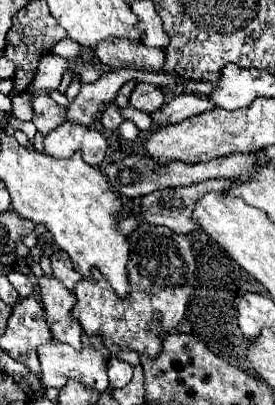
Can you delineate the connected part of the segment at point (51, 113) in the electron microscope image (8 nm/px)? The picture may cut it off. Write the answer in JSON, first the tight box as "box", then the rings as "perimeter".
{"box":[33,93,67,137],"perimeter":[[[39,93],[33,99],[33,111],[35,111],[33,123],[35,123],[37,131],[43,137],[49,135],[55,127],[59,127],[61,123],[67,121],[67,109],[61,107],[61,105],[57,105],[47,93]]]}

